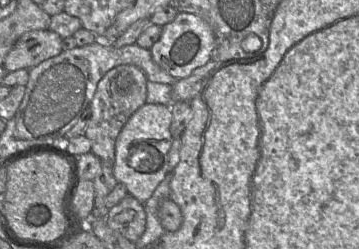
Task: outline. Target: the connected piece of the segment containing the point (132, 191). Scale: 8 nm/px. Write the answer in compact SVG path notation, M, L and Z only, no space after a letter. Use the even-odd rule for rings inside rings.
M145 103L127 120L115 141L115 159L113 174L117 182L122 183L127 193L144 204L168 173L168 155L172 144L170 126L172 112L170 106Z

